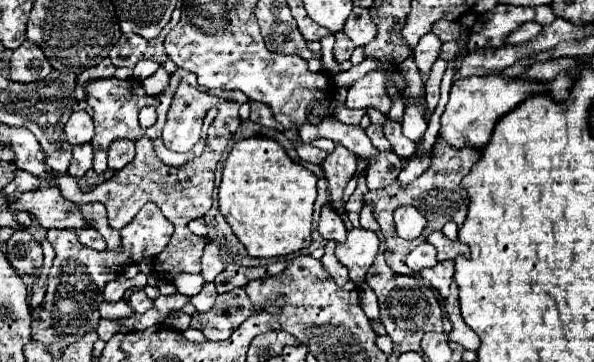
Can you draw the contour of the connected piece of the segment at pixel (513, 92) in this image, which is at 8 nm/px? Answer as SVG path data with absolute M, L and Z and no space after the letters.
M559 74L549 86L535 84L535 82L523 82L523 80L513 80L507 76L469 76L453 82L449 102L445 106L445 112L441 116L441 130L439 138L449 142L453 148L465 148L465 146L477 146L481 148L487 144L495 122L513 110L519 102L523 102L531 94L539 94L547 90L553 98L565 100L571 88L571 74Z

